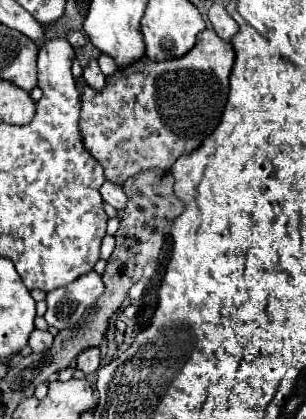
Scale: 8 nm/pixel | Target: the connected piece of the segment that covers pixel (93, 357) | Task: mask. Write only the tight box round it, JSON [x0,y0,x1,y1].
[76,347,100,375]

